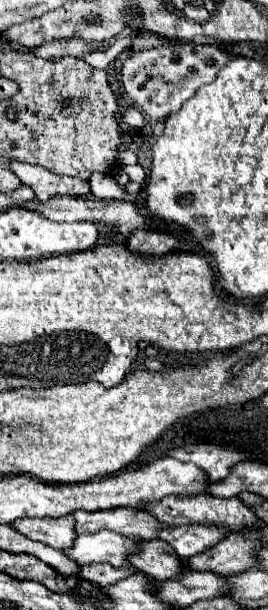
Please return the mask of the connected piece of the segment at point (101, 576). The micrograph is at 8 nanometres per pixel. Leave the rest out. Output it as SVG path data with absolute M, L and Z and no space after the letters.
M79 565L79 575L97 583L97 585L115 585L121 579L137 573L137 569L113 569L111 565Z

